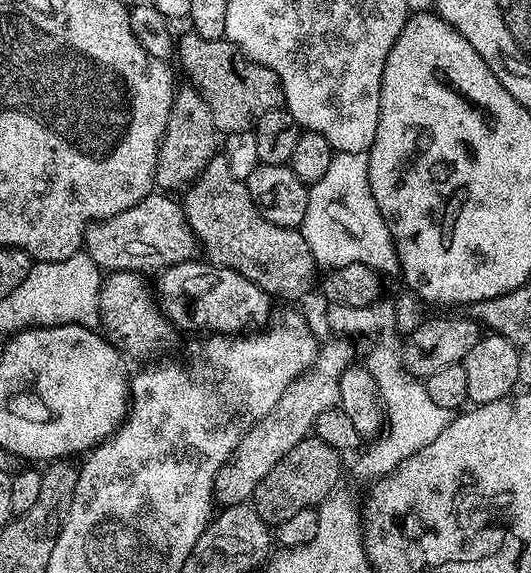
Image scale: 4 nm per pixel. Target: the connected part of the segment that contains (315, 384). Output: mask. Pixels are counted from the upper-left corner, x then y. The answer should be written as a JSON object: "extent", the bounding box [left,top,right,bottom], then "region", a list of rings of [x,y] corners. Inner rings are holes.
{"extent":[216,337,354,507],"region":[[[330,337],[318,348],[318,355],[314,362],[298,378],[293,379],[284,389],[280,401],[265,415],[257,420],[258,423],[232,450],[223,458],[222,468],[216,476],[216,499],[222,507],[231,507],[237,503],[253,500],[256,485],[268,477],[272,465],[288,453],[300,441],[307,438],[314,430],[316,417],[324,413],[324,409],[338,406],[340,393],[340,379],[349,370],[354,359],[354,347],[346,337]],[[231,454],[231,455],[230,455]]]}

